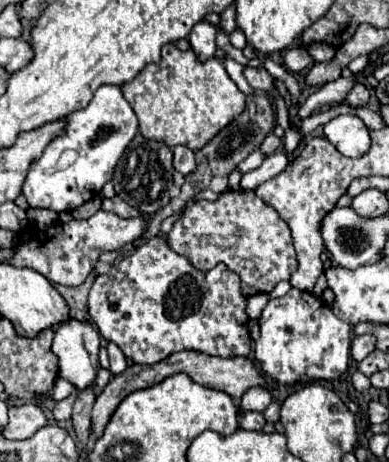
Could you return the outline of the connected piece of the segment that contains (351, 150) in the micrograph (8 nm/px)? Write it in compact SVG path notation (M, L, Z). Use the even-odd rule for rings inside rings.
M339 115L325 125L325 137L345 157L365 155L371 147L369 129L357 115Z

